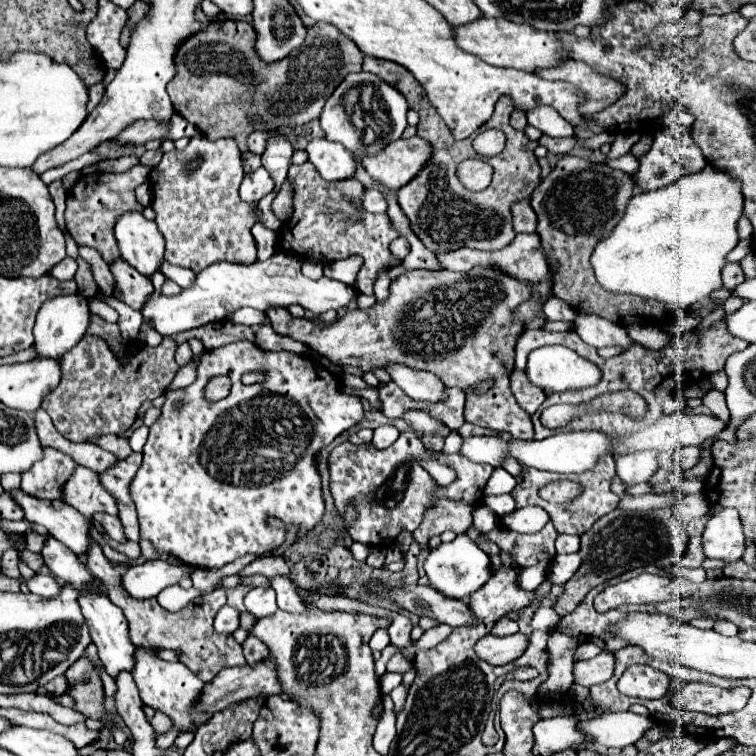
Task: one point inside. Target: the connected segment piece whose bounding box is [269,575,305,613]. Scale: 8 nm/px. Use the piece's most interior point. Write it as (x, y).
(287, 597)

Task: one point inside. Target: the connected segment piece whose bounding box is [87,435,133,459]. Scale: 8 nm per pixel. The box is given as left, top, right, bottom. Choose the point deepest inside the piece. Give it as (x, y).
(114, 443)

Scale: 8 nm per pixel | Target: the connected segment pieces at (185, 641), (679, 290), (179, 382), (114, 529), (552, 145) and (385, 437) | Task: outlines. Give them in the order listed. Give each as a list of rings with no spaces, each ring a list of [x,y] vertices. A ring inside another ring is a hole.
[[[95,541],[91,543],[91,547],[87,551],[87,569],[105,583],[107,595],[113,601],[113,605],[123,609],[123,613],[129,621],[131,641],[137,647],[157,649],[157,651],[161,651],[161,649],[175,651],[179,655],[179,661],[185,663],[205,683],[213,681],[217,671],[221,671],[223,667],[247,665],[245,657],[241,653],[241,645],[233,639],[233,635],[231,633],[217,633],[213,629],[213,617],[217,615],[217,609],[221,609],[227,603],[227,595],[223,589],[211,591],[205,597],[201,597],[199,601],[191,601],[179,613],[169,613],[155,599],[133,599],[133,597],[129,597],[129,593],[123,591],[121,575],[125,573],[125,567],[127,567],[125,563],[111,565],[111,561],[103,555],[101,547]]]
[[[711,163],[693,175],[681,177],[673,185],[643,191],[629,201],[627,211],[613,233],[595,247],[591,255],[595,277],[599,285],[611,293],[641,295],[663,301],[677,311],[685,311],[707,299],[715,289],[723,287],[721,269],[725,267],[727,253],[739,243],[737,221],[741,213],[741,181],[737,181],[737,177],[729,177],[723,169],[717,169]]]
[[[192,359],[187,365],[178,370],[173,381],[165,389],[165,391],[184,388],[193,383],[196,377],[197,377],[197,364]]]
[[[97,515],[97,521],[99,521],[99,525],[103,525],[105,533],[107,533],[113,541],[117,541],[117,543],[127,541],[119,517],[113,517],[113,515]]]
[[[543,135],[543,137],[539,139],[539,145],[547,147],[547,151],[549,151],[549,153],[555,153],[555,155],[567,155],[567,153],[573,149],[573,145],[575,145],[575,137],[553,139],[553,137]]]
[[[383,425],[383,427],[375,429],[375,433],[373,433],[373,445],[377,449],[385,449],[385,447],[393,445],[397,441],[397,437],[399,437],[399,431],[395,427]]]

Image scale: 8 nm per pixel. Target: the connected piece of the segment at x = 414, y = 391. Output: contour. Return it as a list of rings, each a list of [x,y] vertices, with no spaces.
[[[389,365],[389,369],[385,371],[405,391],[407,397],[415,401],[429,401],[429,403],[445,401],[445,385],[443,381],[439,381],[437,375],[427,371],[415,371],[409,369],[407,365]]]

